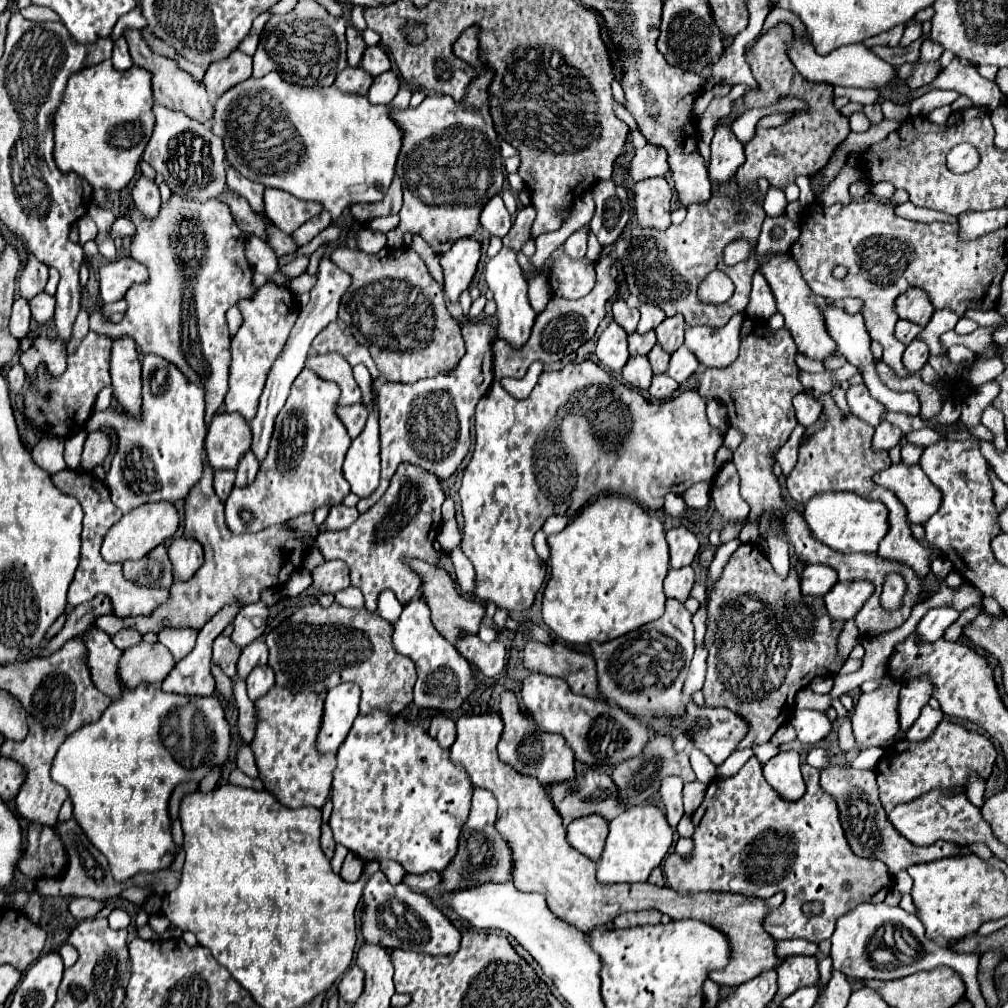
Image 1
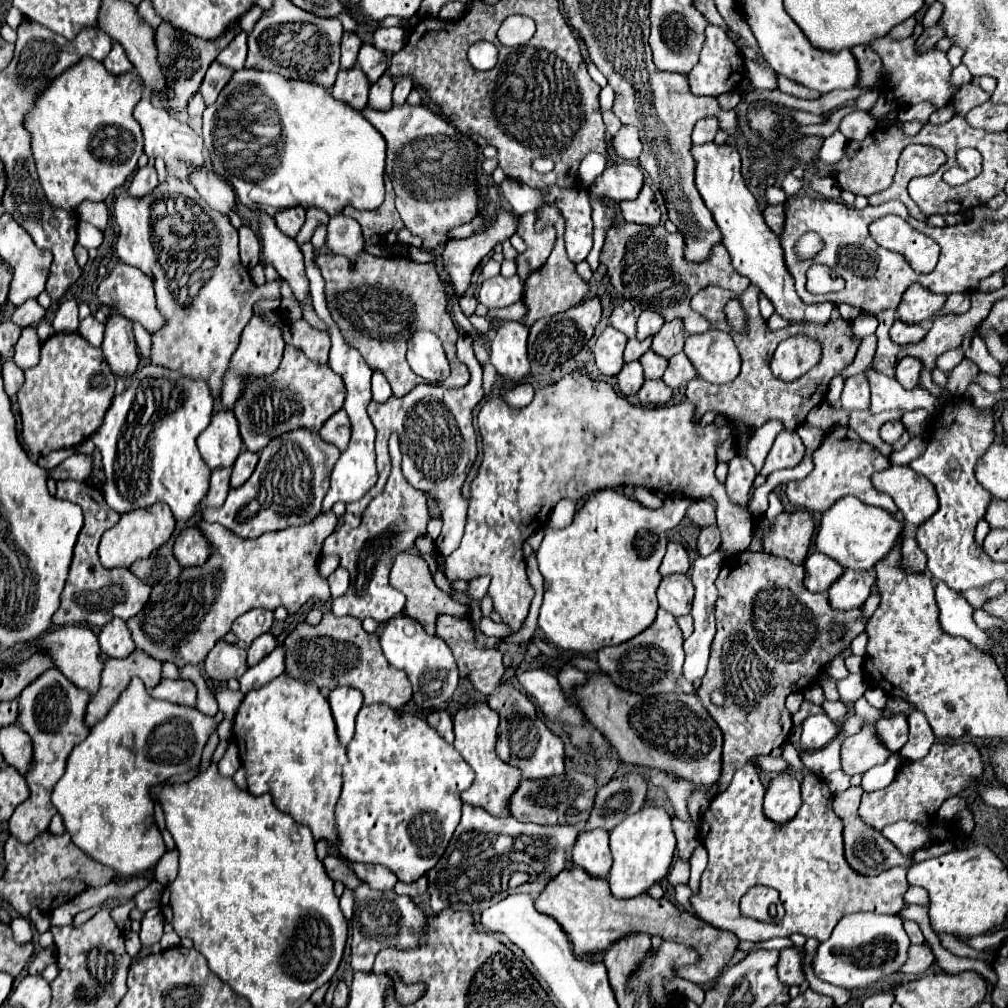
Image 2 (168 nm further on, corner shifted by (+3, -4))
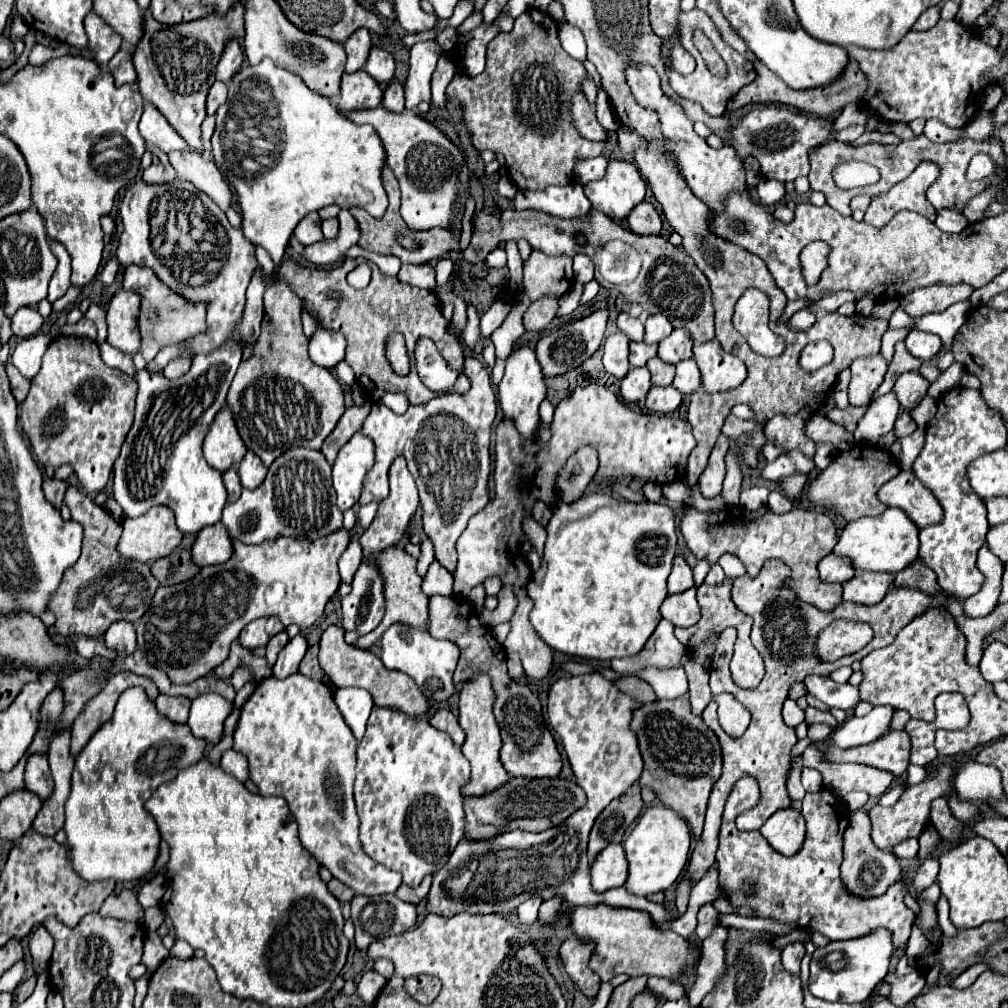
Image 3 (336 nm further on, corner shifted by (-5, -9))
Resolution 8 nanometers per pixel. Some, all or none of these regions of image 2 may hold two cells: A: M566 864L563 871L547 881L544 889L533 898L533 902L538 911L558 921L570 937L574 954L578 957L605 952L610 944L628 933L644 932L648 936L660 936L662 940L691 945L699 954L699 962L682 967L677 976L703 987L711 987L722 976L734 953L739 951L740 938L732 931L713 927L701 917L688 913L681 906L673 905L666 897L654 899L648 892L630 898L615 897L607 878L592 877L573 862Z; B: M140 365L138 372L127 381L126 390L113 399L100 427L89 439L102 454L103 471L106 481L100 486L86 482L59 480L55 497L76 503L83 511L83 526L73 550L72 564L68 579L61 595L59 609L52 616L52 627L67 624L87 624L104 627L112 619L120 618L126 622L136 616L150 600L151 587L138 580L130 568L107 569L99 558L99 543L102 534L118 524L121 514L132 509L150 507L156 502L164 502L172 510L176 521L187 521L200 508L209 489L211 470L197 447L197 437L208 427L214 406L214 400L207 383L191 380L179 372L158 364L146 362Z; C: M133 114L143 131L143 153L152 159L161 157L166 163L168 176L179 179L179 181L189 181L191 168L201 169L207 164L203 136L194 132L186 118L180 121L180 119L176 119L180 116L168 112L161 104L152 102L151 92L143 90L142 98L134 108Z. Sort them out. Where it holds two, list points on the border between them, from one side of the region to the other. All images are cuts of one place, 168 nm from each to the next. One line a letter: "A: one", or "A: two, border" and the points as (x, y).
A: one
B: two, border (100, 486), (100, 492), (106, 504), (121, 513)
C: one

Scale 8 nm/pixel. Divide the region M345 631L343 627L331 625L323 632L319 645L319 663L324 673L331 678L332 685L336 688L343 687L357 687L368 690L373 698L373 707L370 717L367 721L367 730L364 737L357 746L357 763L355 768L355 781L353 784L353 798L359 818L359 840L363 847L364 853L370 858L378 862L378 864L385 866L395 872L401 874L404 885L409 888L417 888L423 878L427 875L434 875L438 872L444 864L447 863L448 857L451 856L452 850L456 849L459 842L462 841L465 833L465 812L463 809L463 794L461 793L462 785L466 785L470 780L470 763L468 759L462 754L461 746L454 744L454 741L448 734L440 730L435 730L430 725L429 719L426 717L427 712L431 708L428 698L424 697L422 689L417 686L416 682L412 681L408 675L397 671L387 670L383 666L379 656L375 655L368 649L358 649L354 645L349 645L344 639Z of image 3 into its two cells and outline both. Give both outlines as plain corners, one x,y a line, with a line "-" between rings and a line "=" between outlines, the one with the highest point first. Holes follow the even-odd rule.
331,625
323,632
319,645
319,663
324,673
331,678
336,688
357,687
368,690
375,707
395,709
408,716
425,717
431,708
428,698
424,697
422,689
408,675
387,670
379,656
368,649
358,649
349,645
344,639
343,627
=
373,707
367,730
357,746
353,798
359,818
359,840
370,858
401,874
404,885
417,888
423,878
434,875
451,856
465,833
462,785
470,780
470,763
448,734
435,730
425,717

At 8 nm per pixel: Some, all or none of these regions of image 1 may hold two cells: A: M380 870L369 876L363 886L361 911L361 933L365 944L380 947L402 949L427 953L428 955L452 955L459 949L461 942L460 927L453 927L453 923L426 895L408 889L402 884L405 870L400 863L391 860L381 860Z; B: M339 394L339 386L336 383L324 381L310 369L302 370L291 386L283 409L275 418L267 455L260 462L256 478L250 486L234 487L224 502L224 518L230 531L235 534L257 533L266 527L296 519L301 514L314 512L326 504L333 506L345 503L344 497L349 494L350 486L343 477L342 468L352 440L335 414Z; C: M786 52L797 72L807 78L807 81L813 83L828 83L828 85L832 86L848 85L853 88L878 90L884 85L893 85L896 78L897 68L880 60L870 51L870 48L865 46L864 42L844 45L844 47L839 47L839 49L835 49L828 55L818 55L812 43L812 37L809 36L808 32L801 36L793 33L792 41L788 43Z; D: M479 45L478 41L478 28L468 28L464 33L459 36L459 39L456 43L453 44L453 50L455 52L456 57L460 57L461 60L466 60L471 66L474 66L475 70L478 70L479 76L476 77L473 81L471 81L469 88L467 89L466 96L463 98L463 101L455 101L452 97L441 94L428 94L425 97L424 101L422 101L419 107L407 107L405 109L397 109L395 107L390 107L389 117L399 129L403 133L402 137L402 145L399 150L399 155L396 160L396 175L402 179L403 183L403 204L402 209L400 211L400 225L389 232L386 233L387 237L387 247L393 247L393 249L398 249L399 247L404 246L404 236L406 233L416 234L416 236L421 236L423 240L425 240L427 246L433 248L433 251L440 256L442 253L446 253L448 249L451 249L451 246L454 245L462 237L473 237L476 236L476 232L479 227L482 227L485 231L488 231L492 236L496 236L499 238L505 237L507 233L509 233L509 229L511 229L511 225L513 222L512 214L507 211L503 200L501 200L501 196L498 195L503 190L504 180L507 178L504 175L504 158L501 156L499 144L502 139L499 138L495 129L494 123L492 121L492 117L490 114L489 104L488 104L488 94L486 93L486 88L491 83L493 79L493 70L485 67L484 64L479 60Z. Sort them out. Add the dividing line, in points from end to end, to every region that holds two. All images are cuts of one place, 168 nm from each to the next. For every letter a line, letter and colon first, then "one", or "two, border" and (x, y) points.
A: two, border (379, 870), (392, 884), (401, 884)
B: one
C: one
D: two, border (497, 195), (495, 194), (478, 214), (478, 224), (480, 226)

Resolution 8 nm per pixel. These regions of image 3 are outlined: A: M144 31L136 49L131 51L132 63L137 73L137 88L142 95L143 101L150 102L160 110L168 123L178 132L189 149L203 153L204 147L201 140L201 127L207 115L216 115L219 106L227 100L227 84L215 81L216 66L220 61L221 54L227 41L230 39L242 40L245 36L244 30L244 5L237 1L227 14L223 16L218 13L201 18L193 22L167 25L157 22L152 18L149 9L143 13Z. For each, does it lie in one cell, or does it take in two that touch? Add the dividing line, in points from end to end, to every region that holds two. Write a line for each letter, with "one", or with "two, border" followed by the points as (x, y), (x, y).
A: two, border (215, 81), (209, 87), (205, 97), (206, 115)

